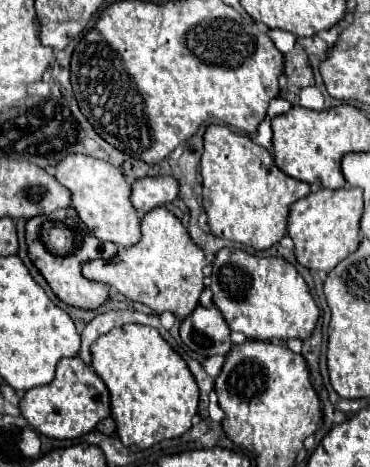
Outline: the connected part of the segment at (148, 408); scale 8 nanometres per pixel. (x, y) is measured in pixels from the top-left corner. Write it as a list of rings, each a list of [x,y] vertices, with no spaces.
[[[126,324],[110,330],[92,344],[92,368],[104,380],[110,390],[112,418],[116,420],[116,432],[122,444],[130,450],[146,450],[162,440],[182,436],[192,428],[192,420],[198,414],[198,384],[190,374],[190,368],[178,352],[150,326]]]

